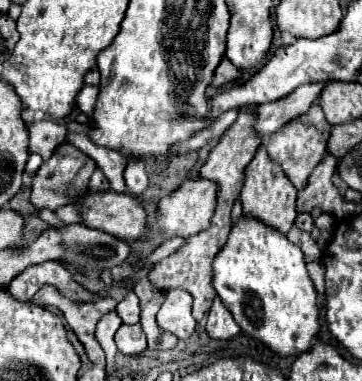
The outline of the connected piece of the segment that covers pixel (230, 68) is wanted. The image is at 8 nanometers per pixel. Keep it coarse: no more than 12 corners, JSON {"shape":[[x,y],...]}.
{"shape":[[227,60],[215,70],[213,86],[221,88],[237,80],[239,70]]}

